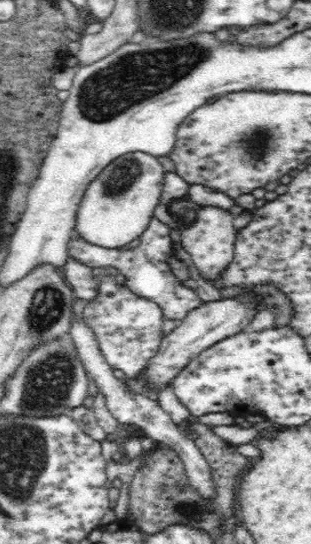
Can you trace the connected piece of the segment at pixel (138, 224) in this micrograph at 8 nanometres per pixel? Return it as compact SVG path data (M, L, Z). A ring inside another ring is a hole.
M130 152L111 161L91 180L78 205L75 230L86 242L100 247L124 247L133 242L154 218L165 178L156 156Z

